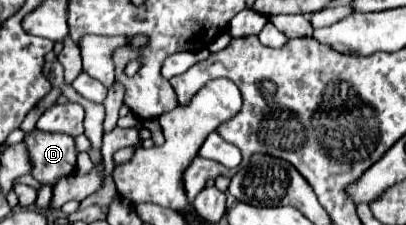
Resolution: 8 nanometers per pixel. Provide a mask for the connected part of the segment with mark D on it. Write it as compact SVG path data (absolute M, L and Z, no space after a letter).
M33 130L25 136L25 144L31 154L33 176L39 182L57 184L63 176L75 172L77 148L73 136Z

